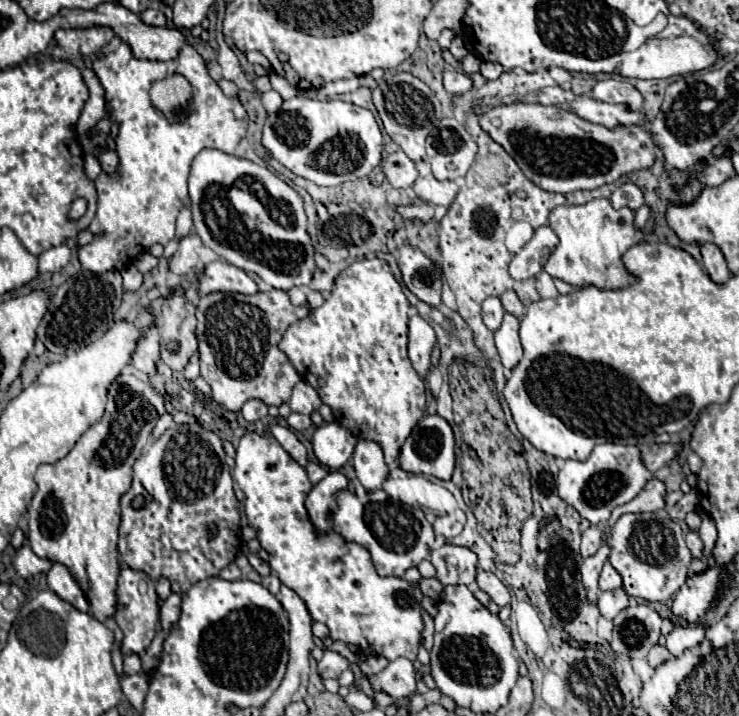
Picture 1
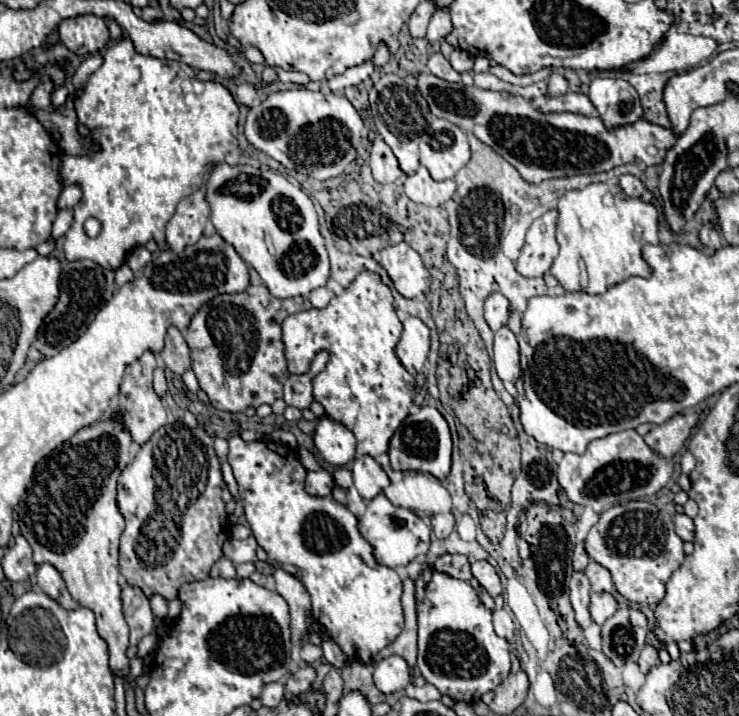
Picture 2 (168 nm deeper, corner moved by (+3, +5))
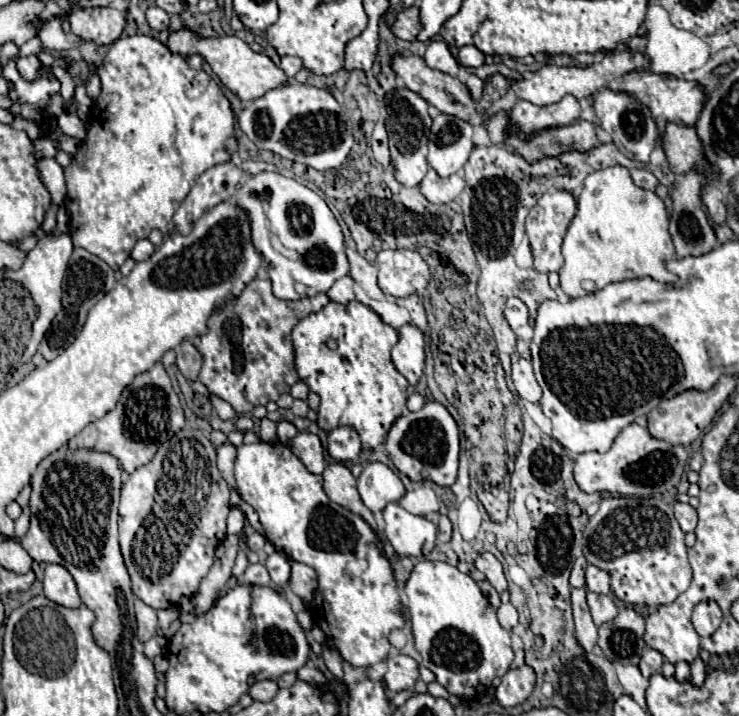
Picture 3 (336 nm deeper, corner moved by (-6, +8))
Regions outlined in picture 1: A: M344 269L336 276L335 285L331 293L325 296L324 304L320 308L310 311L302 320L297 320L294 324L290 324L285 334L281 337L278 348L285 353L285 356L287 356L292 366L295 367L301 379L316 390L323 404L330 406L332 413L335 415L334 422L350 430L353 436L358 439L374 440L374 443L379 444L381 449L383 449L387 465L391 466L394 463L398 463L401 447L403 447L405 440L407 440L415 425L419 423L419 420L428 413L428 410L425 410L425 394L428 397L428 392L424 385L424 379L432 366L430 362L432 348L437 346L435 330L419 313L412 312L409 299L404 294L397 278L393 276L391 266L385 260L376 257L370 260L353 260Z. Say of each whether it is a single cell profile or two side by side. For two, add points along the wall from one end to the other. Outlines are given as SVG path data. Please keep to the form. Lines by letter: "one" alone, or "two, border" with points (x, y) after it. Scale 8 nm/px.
A: two, border (411, 311), (407, 320), (407, 354), (413, 369), (424, 378)

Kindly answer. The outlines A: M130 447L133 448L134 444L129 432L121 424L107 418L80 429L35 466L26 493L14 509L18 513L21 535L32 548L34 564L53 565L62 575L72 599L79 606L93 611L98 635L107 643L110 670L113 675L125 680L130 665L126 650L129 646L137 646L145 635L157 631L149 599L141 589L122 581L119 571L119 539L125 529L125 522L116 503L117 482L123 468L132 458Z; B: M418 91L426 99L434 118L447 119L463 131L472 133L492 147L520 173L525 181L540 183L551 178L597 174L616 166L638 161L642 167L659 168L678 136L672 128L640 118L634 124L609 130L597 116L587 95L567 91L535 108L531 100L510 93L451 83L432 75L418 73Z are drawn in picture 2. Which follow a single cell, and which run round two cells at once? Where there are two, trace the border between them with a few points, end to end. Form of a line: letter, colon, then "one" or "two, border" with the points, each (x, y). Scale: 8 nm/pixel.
A: two, border (122, 581), (120, 584), (120, 597), (122, 613), (128, 628), (129, 645)
B: two, border (537, 109), (544, 113), (576, 112), (579, 114), (595, 115)

